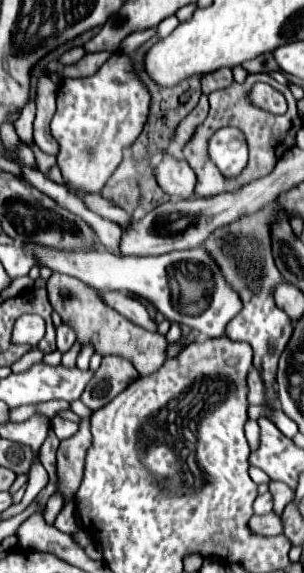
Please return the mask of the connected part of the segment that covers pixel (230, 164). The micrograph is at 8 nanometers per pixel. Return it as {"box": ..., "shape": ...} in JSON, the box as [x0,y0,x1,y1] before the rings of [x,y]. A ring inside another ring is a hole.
{"box":[210,127,248,177],"shape":[[[222,127],[210,137],[210,159],[224,177],[238,177],[248,163],[246,137],[236,127]]]}

